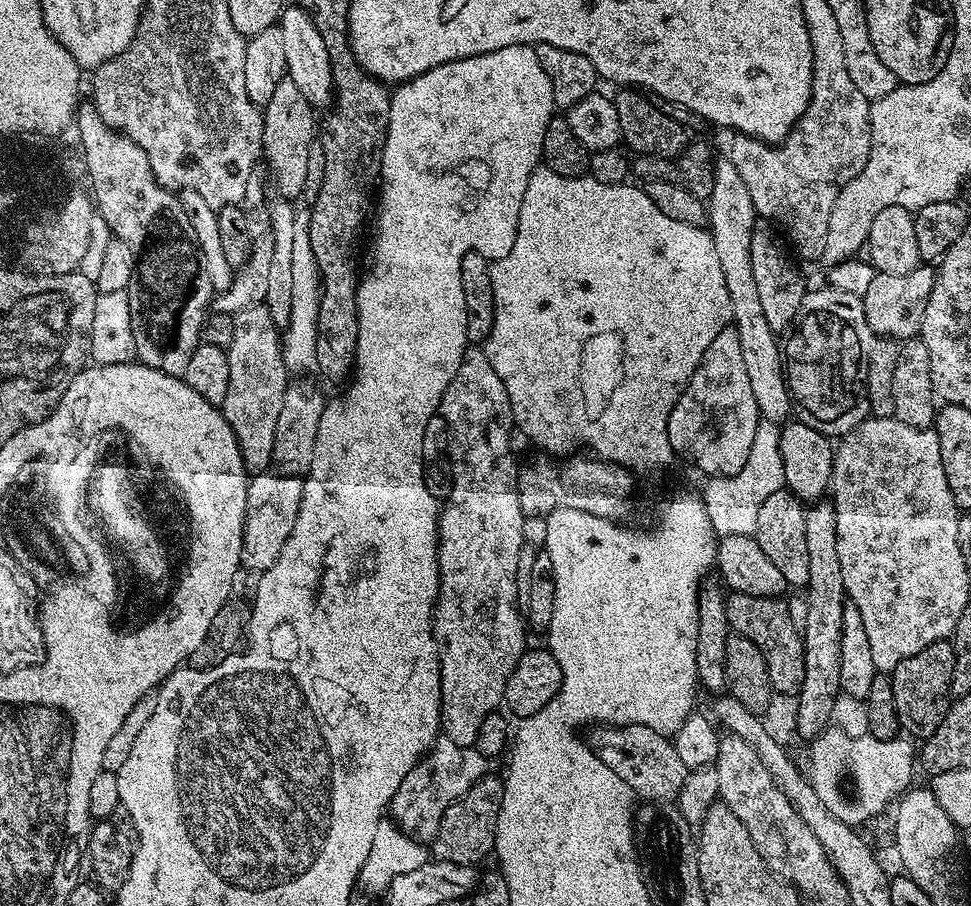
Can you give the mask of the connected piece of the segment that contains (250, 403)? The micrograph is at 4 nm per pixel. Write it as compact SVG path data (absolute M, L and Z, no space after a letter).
M262 304L249 307L233 315L233 320L234 336L226 349L230 367L230 383L220 409L235 432L235 438L243 454L245 469L253 473L263 472L271 465L274 431L278 424L279 411L282 410L285 392L290 383L290 373L285 366L281 331L274 326L274 320L268 308Z

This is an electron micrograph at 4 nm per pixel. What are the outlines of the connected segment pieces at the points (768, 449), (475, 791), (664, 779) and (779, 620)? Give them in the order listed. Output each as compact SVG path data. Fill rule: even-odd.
M761 419L758 431L754 434L754 443L750 448L750 456L746 465L734 476L711 476L704 483L700 492L707 517L711 520L716 533L721 536L755 535L759 507L771 494L785 487L785 470L782 467L781 425L771 420Z
M498 775L484 776L462 798L458 798L442 814L442 822L438 834L430 842L430 852L435 859L459 864L479 865L479 860L484 860L493 855L496 847L496 823L498 810L502 806L504 793L503 779Z
M621 724L619 726L604 726L599 729L594 743L594 751L602 762L626 786L630 786L637 797L648 802L664 802L675 798L682 790L684 779L690 769L682 762L675 743L665 733L650 730L650 726L641 724Z
M732 592L725 599L724 609L729 629L737 636L750 638L754 646L762 650L762 658L766 658L766 670L770 674L770 682L777 693L799 693L806 674L806 658L804 657L804 638L801 629L792 621L792 612L788 609L787 599L779 596L755 596Z

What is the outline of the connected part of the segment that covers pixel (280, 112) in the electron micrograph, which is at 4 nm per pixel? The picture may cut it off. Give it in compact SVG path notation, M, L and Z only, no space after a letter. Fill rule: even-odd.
M284 79L274 86L270 102L263 105L262 115L262 160L270 173L271 179L280 180L279 195L285 198L300 198L306 186L309 151L318 136L318 116L312 104L306 102L305 96L298 91L298 86L290 79ZM316 116L317 120L316 120Z

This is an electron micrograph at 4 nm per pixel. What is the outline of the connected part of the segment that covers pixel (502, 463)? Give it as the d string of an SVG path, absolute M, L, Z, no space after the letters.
M472 346L464 354L462 366L458 366L458 374L448 384L447 390L440 403L439 415L444 416L448 423L448 444L452 447L452 489L448 492L448 505L445 503L440 509L440 593L436 599L436 609L432 612L432 632L436 635L436 649L440 655L440 731L443 736L450 738L463 748L475 745L478 730L482 727L482 718L501 707L506 682L518 666L518 658L526 651L524 632L526 633L526 620L522 615L522 584L520 588L520 551L526 548L524 543L524 521L526 519L520 501L520 486L518 483L518 463L512 457L512 444L508 441L508 431L513 431L514 421L510 410L510 398L506 394L506 386L502 386L502 378L494 374L494 366L486 358L483 347Z

